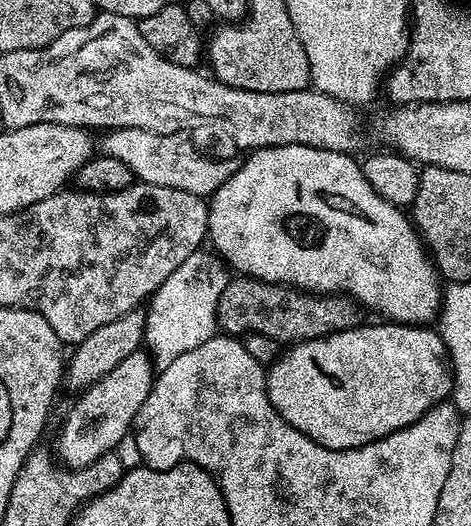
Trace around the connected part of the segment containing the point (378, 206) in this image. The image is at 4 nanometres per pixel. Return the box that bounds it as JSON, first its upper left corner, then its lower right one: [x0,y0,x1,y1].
[207,146,441,326]

